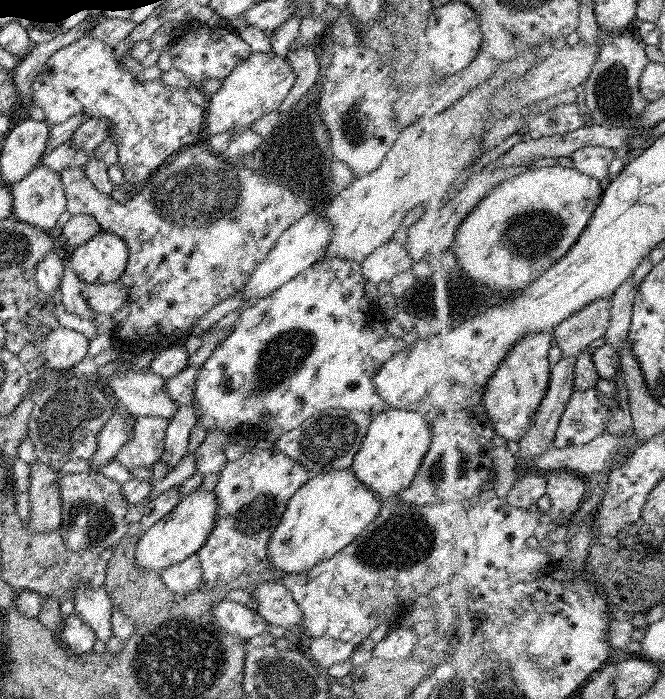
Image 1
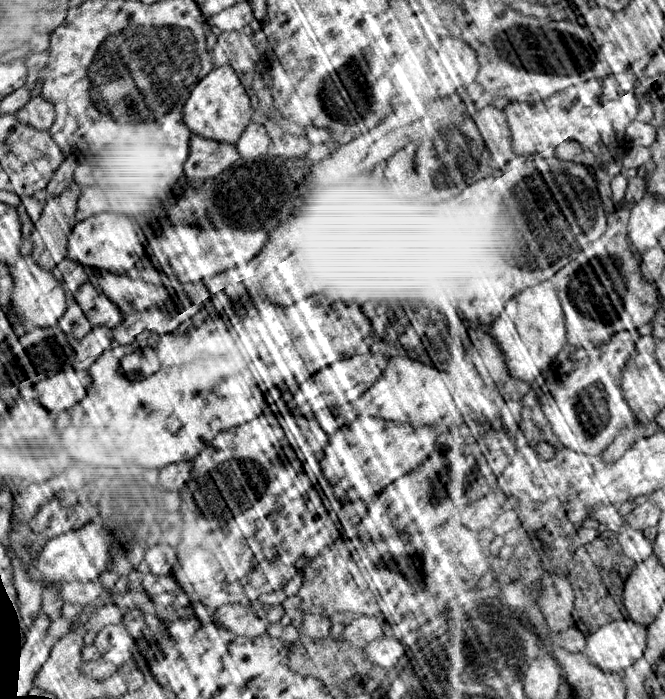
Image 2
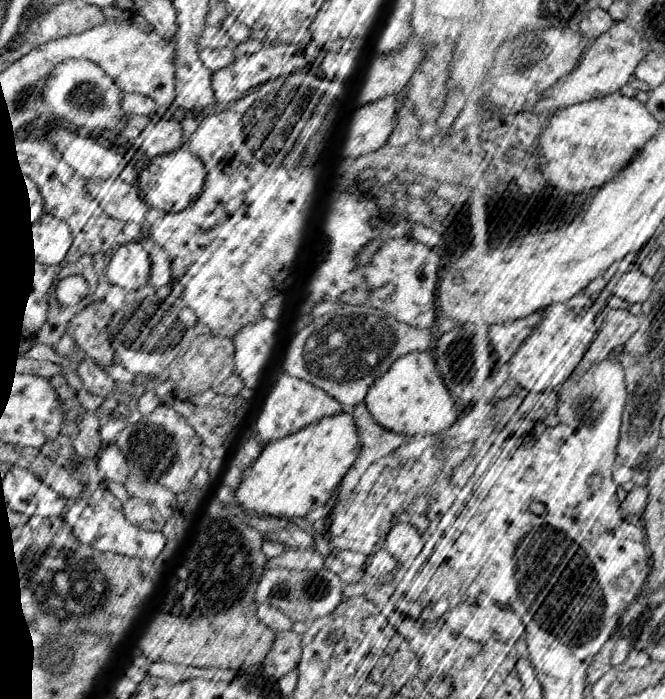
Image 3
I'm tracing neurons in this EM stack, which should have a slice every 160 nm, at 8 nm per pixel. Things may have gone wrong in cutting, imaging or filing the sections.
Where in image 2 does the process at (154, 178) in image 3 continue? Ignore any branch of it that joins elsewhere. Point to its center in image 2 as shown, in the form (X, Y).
(111, 243)

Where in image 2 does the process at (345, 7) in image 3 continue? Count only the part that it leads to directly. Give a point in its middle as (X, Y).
(219, 109)

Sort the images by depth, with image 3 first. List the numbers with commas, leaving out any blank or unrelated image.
3, 1, 2

